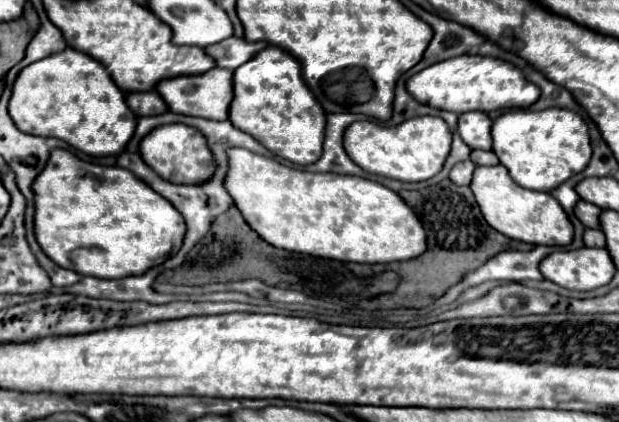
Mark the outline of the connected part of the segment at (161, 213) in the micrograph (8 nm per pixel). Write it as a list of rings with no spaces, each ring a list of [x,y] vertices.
[[[53,149],[47,169],[35,179],[35,237],[51,261],[79,275],[97,279],[143,275],[151,267],[171,259],[181,249],[185,233],[187,227],[179,211],[127,169],[101,167],[81,161],[67,149]]]

